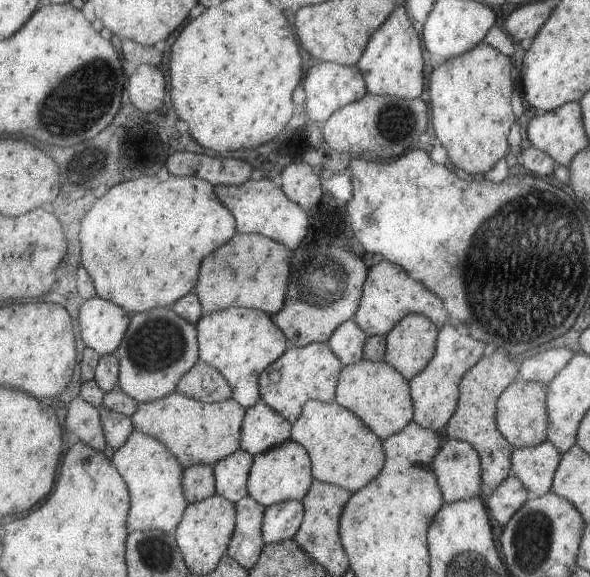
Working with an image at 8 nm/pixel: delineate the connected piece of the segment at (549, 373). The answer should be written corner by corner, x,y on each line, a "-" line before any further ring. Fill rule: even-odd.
555,348
530,358
523,358
523,362
519,364
518,374
522,381
536,381
547,385
551,382
551,378
569,362
573,354
567,348

